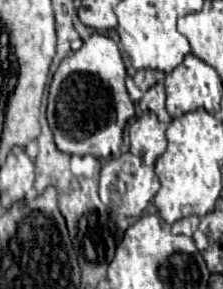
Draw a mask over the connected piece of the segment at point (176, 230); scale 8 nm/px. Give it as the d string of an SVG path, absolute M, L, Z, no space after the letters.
M187 216L183 220L178 220L173 224L173 234L185 234L185 236L192 237L195 230L199 226L199 218L197 216Z

